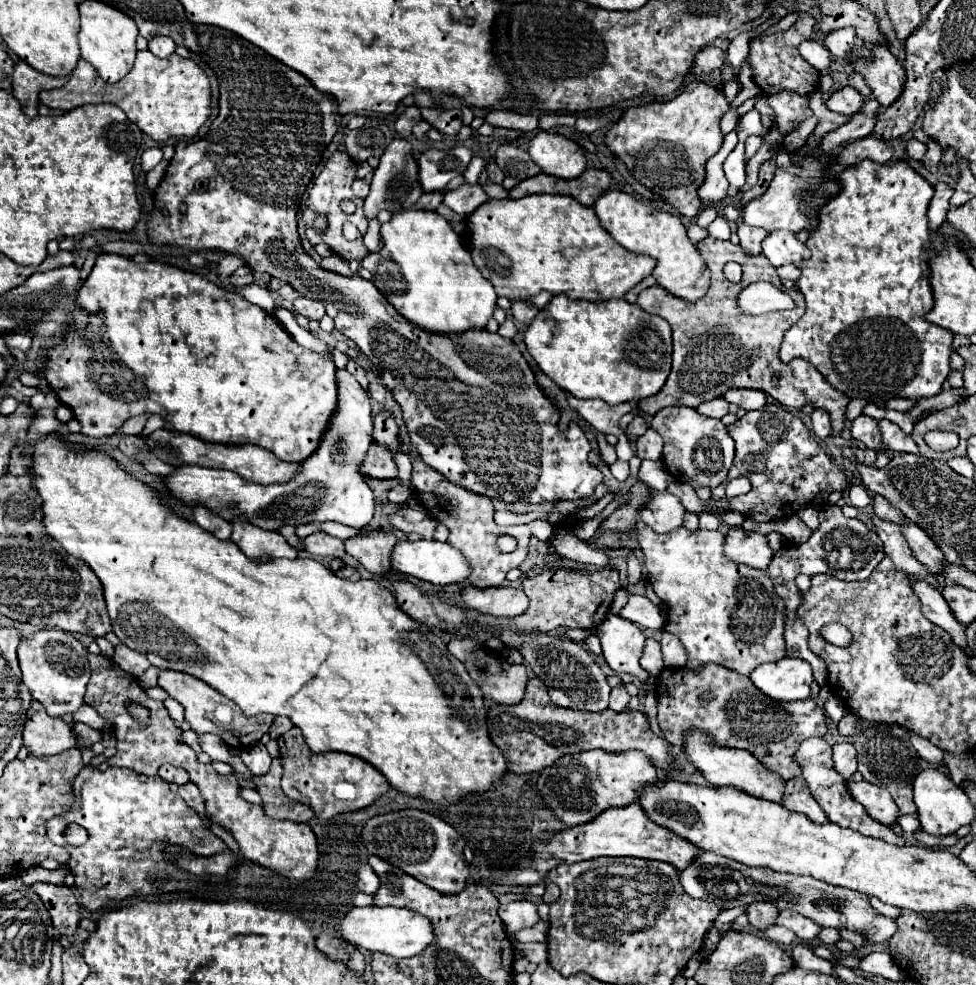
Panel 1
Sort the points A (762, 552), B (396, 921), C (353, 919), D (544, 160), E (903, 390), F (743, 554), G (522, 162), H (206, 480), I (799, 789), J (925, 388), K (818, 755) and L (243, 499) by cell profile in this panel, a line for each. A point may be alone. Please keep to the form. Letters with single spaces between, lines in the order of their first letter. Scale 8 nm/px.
A F
B C
D
E J
G
H L
I
K

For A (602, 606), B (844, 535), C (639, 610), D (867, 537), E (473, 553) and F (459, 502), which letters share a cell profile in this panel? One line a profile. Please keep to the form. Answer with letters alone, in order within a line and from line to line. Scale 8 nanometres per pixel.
A
B D
C
E F

